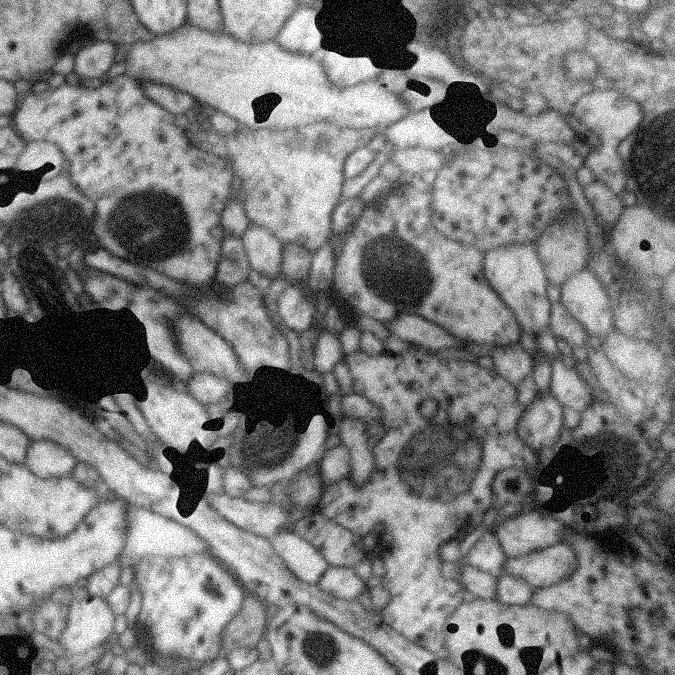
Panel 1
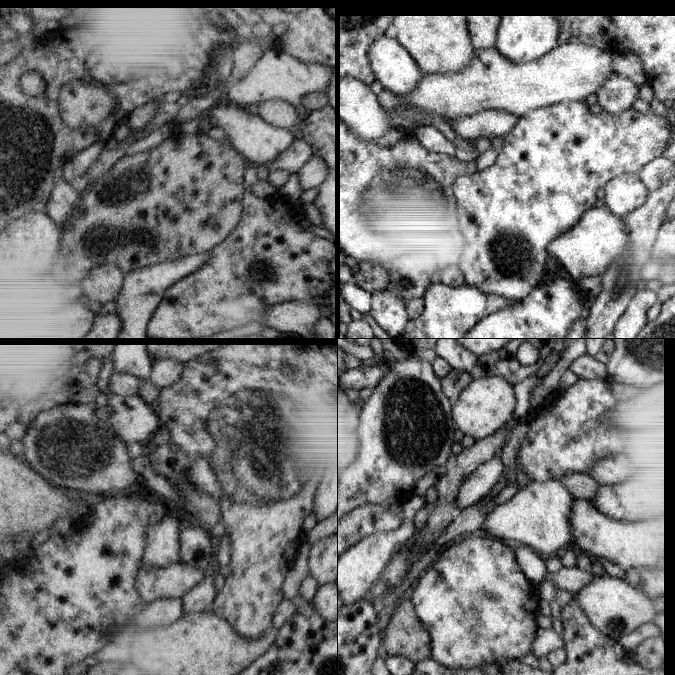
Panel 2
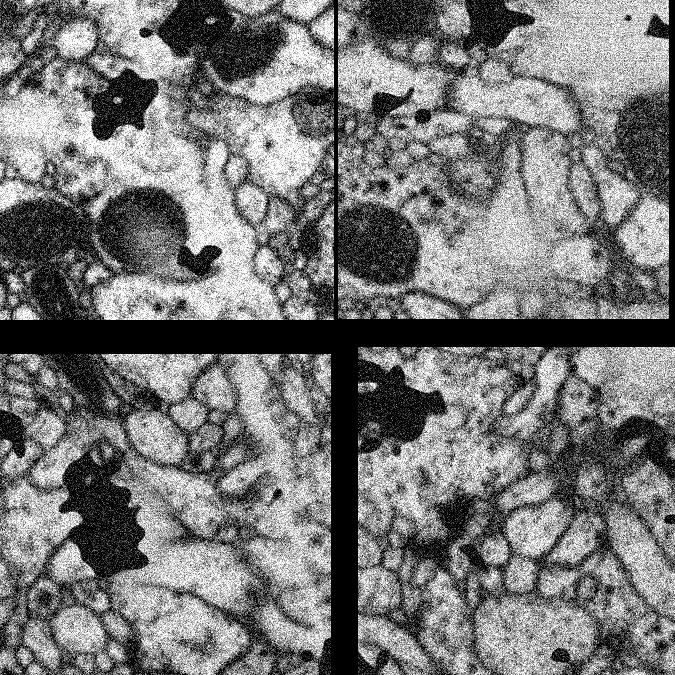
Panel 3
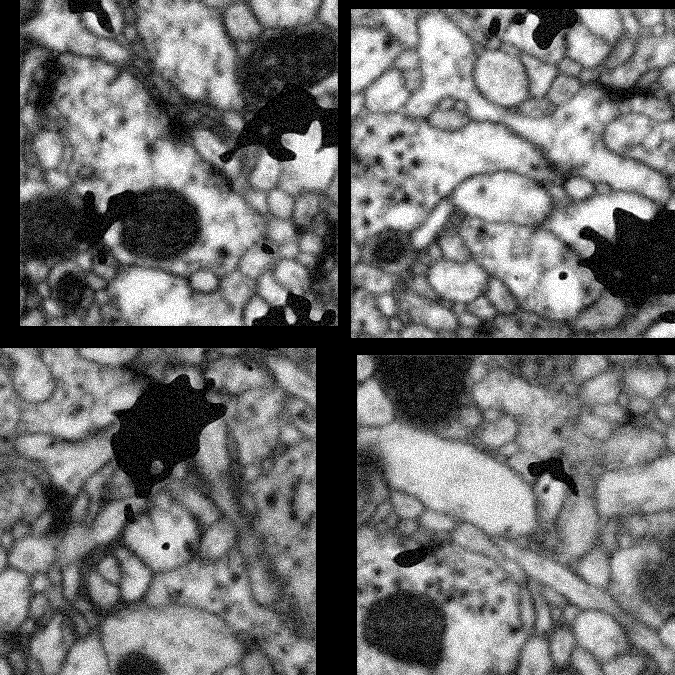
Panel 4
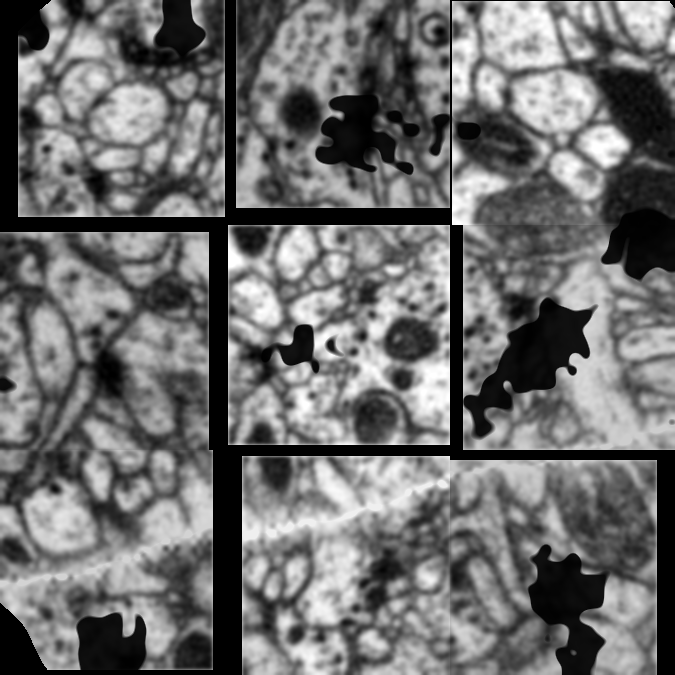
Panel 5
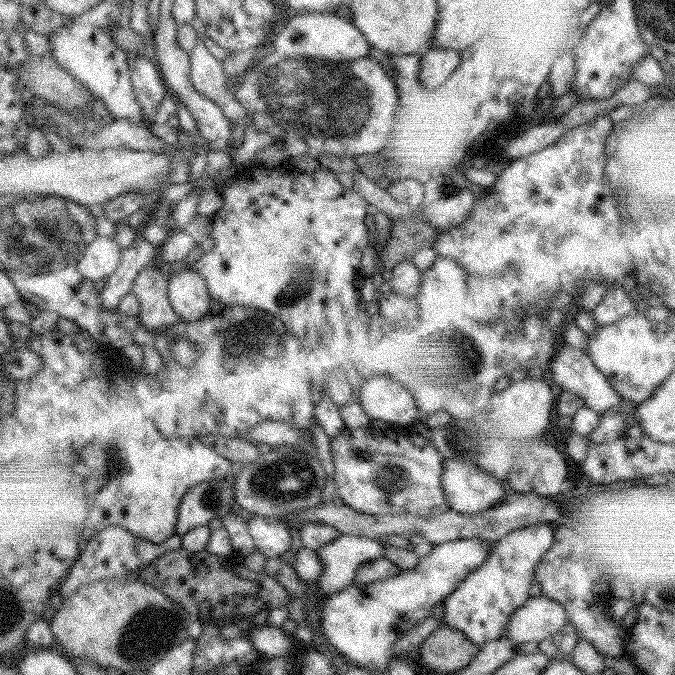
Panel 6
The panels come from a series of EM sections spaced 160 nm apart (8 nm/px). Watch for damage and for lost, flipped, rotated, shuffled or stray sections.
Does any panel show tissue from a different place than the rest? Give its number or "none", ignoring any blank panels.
none

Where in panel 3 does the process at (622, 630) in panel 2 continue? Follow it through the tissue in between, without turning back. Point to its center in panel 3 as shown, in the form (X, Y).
(77, 630)

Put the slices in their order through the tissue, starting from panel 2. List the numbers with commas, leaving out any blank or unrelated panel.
2, 1, 3, 4, 5, 6

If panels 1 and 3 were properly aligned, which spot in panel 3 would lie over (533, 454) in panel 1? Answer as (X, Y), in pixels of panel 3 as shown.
(536, 437)

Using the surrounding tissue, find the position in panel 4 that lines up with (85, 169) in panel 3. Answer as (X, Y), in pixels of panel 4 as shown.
(106, 164)

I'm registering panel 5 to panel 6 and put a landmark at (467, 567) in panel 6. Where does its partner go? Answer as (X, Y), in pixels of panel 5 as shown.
(43, 385)

